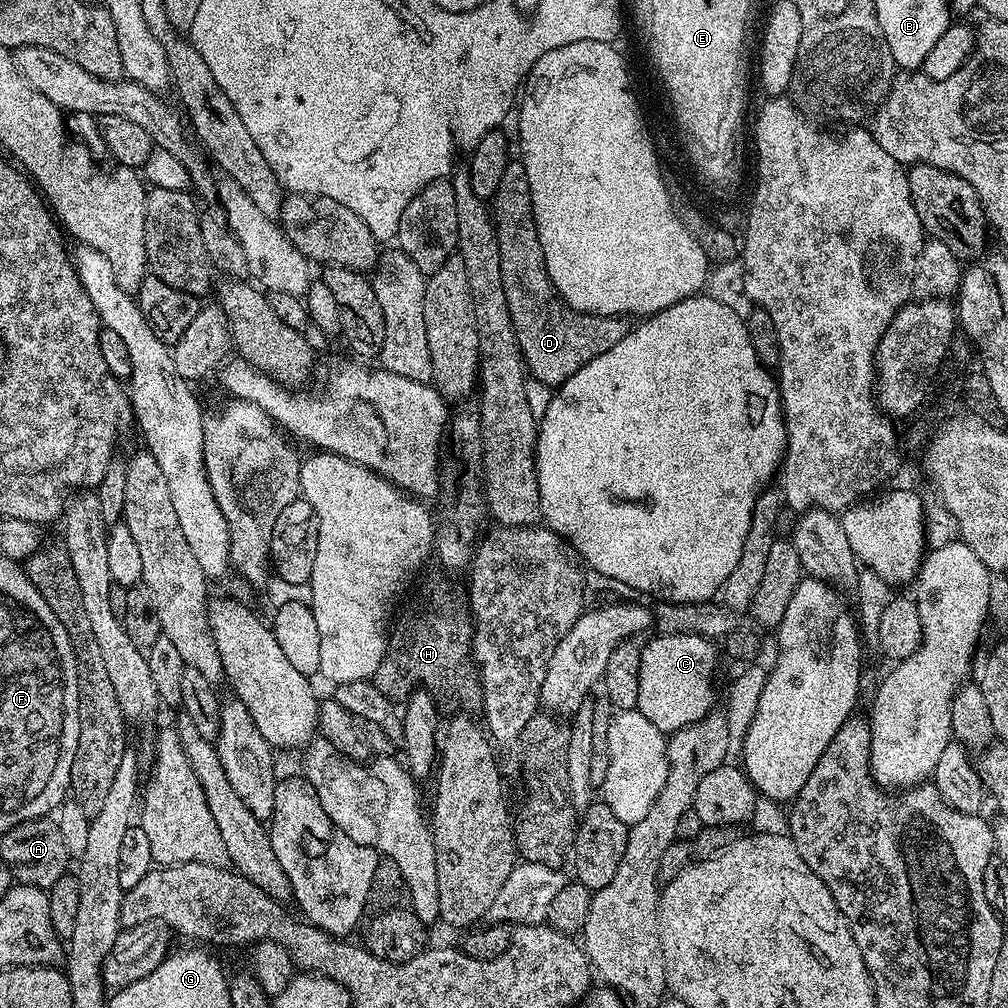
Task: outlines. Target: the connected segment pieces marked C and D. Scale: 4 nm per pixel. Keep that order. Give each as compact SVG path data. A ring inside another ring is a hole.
M694 633L656 634L642 650L642 671L638 674L638 702L635 711L642 713L665 734L698 722L713 711L712 675L716 672L717 645Z
M509 159L506 170L498 182L498 190L490 201L492 219L496 225L498 238L498 258L502 270L502 290L506 290L506 302L510 306L510 318L514 322L516 337L520 343L520 352L524 355L524 363L531 379L549 386L559 386L566 382L586 362L590 362L598 354L606 354L617 342L622 342L634 324L628 316L595 316L589 312L579 312L569 306L558 294L550 274L546 270L546 258L542 250L542 242L538 238L538 226L534 218L534 206L530 194L530 178L526 178L526 166L523 159Z

